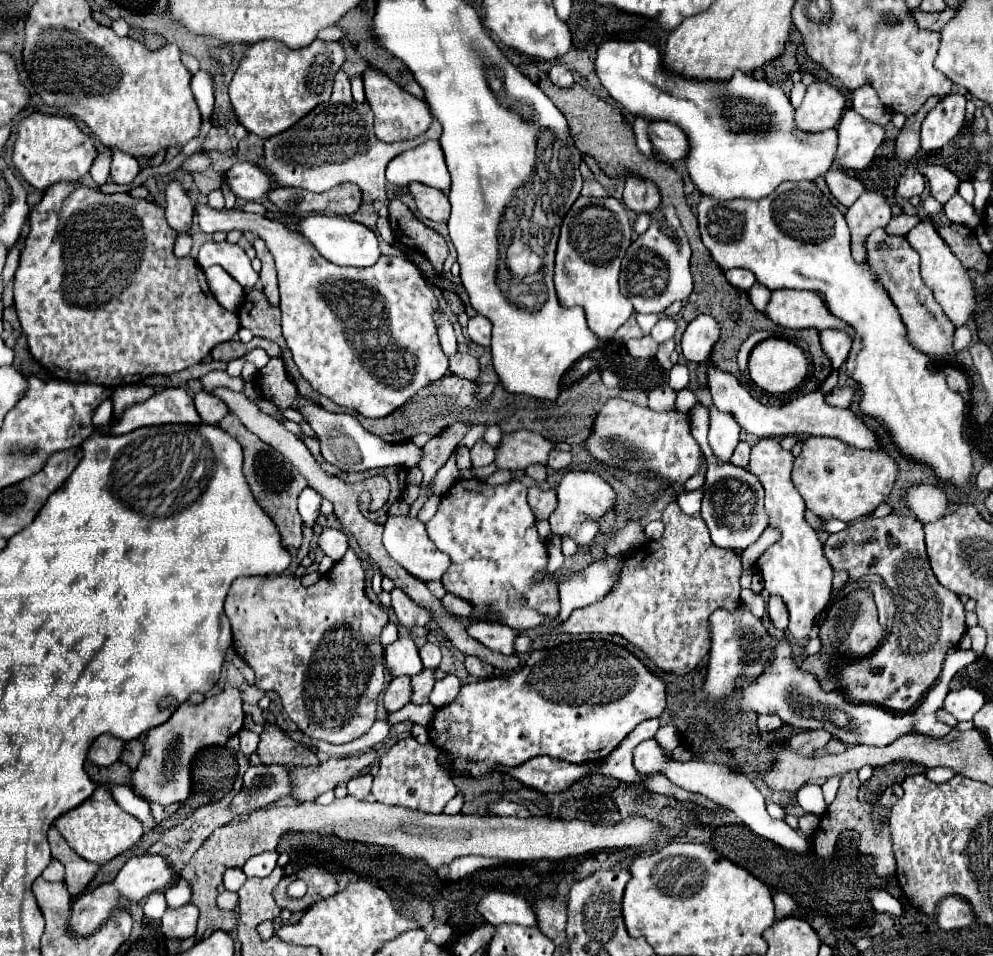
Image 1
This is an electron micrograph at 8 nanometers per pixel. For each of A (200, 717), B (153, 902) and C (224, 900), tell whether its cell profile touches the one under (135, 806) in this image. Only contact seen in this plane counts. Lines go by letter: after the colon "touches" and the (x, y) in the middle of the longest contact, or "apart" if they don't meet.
A: touches (139, 794)
B: apart
C: apart

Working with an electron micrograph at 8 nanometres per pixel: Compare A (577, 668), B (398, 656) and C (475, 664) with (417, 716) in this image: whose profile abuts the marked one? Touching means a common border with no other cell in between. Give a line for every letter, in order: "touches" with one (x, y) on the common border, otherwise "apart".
A: touches (433, 717)
B: apart
C: apart

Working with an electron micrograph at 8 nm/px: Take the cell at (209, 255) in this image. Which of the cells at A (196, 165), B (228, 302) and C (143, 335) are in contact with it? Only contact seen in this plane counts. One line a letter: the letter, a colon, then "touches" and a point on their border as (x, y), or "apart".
A: apart
B: touches (227, 273)
C: touches (198, 265)

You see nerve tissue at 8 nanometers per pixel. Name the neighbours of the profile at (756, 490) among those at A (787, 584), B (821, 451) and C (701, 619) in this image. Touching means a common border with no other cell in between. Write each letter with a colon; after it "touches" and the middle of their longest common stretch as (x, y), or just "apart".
A: touches (764, 494)
B: apart
C: touches (711, 538)

